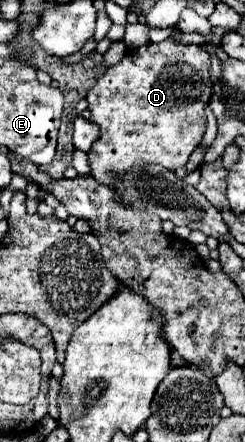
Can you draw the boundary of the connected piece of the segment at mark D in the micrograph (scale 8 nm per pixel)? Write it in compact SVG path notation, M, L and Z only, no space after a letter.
M171 39L127 49L123 59L89 89L91 121L99 125L99 139L89 151L91 175L113 185L117 173L133 165L157 163L177 169L201 143L207 127L205 105L211 97L211 59L199 45L179 45Z

